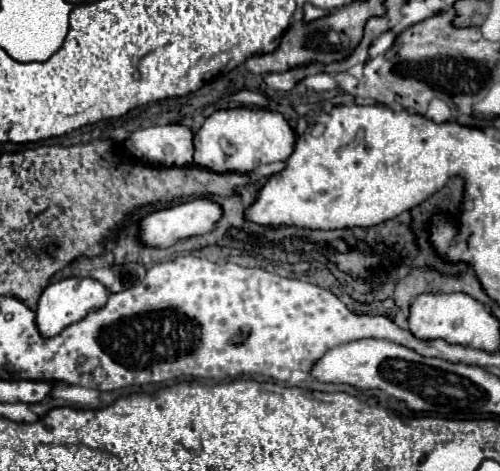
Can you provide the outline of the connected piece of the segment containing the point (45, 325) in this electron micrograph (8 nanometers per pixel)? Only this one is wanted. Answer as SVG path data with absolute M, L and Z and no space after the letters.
M69 277L69 279L63 279L63 281L57 281L57 283L51 283L41 299L39 299L39 305L37 305L37 311L35 311L35 323L37 323L37 329L43 337L55 337L59 335L67 325L71 323L77 323L81 321L87 313L99 309L105 305L105 301L109 299L109 291L95 279L91 277Z

